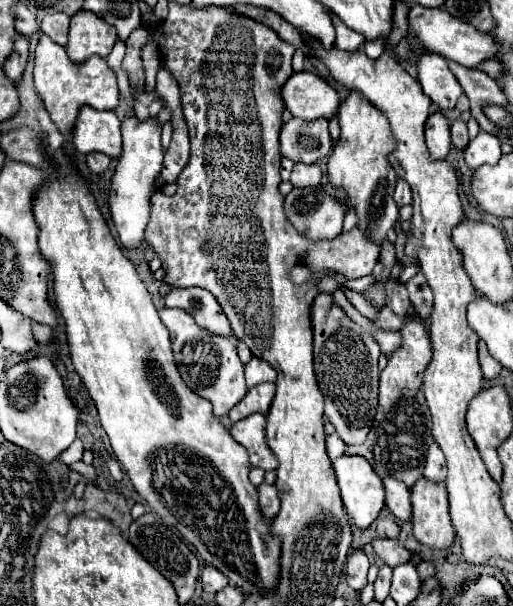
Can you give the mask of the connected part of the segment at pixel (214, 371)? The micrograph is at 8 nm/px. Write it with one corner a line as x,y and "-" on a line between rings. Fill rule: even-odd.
161,309
159,317
163,325
171,333
173,341
173,353
177,361
177,369
189,389
193,393
209,399
213,403
213,413
217,417
223,417
237,405
245,393
245,377
243,377
243,363
237,357
237,339
235,337
219,337
209,333
207,329
199,327
193,319
193,315
185,313
183,309

